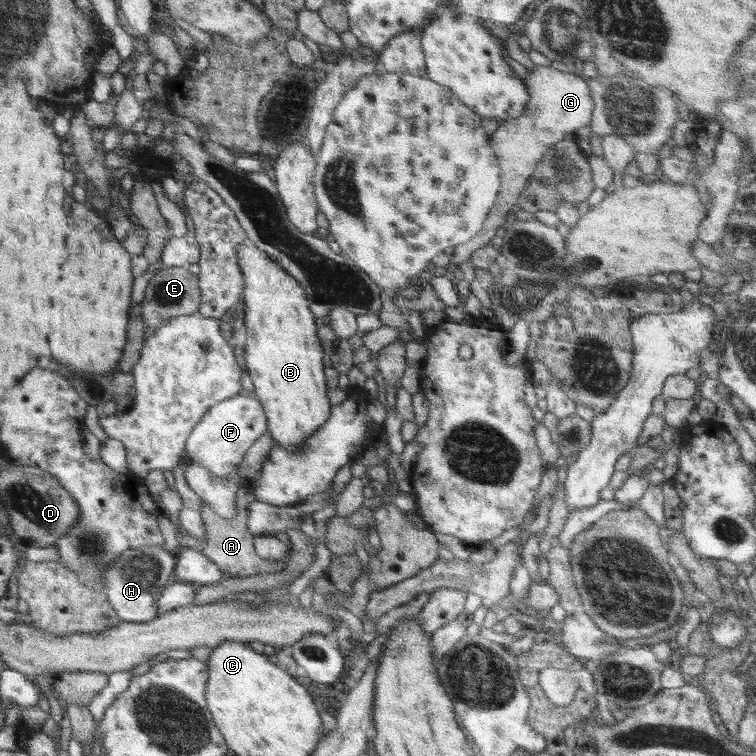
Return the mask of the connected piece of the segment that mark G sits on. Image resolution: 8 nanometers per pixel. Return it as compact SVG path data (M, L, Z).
M537 66L524 80L530 102L522 116L502 122L489 139L490 148L494 151L497 165L501 168L500 190L494 207L490 210L483 227L467 243L454 247L450 262L461 264L467 262L479 248L486 246L495 236L500 226L506 226L508 212L517 208L520 192L528 184L528 178L534 174L538 160L564 140L566 134L575 134L582 126L590 125L594 100L589 82L571 72L560 72L554 68Z

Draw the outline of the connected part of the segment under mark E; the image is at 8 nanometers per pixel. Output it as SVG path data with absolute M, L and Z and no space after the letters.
M187 266L161 267L156 270L152 280L152 283L146 287L144 298L140 302L140 313L142 313L145 327L157 329L176 316L198 313L198 308L202 304L198 277L191 273Z

